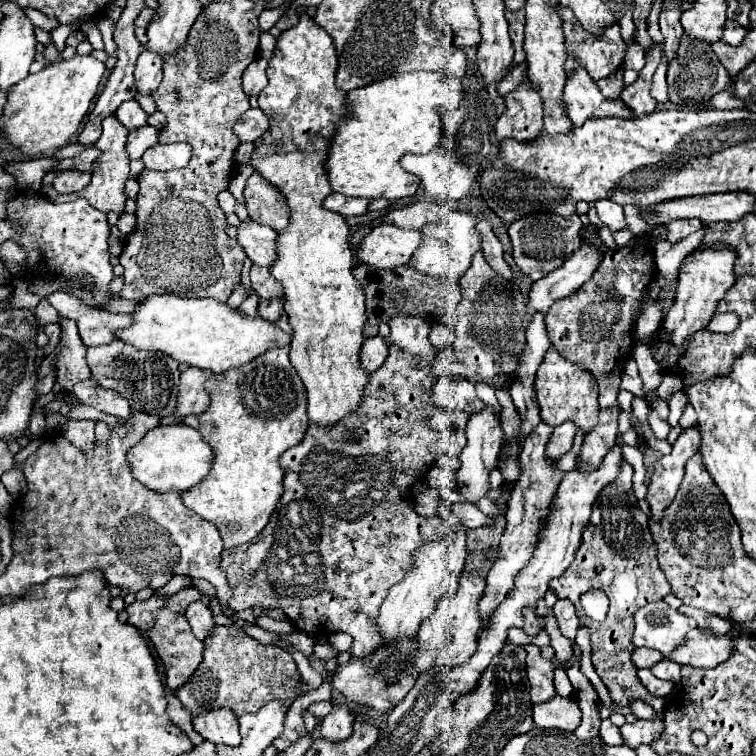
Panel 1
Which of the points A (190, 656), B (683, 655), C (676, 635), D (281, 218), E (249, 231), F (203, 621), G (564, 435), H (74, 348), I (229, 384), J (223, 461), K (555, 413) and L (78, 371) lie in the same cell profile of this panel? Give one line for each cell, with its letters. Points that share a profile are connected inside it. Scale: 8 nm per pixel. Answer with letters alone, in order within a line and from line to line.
A
B
C
D
E
F
G
H L
I J
K

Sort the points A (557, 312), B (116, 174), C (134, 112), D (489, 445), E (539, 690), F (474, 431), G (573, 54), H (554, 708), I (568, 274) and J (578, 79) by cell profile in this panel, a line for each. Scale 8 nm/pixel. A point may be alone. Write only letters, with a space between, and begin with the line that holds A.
A
B
C
D F
E
G
H
I
J

